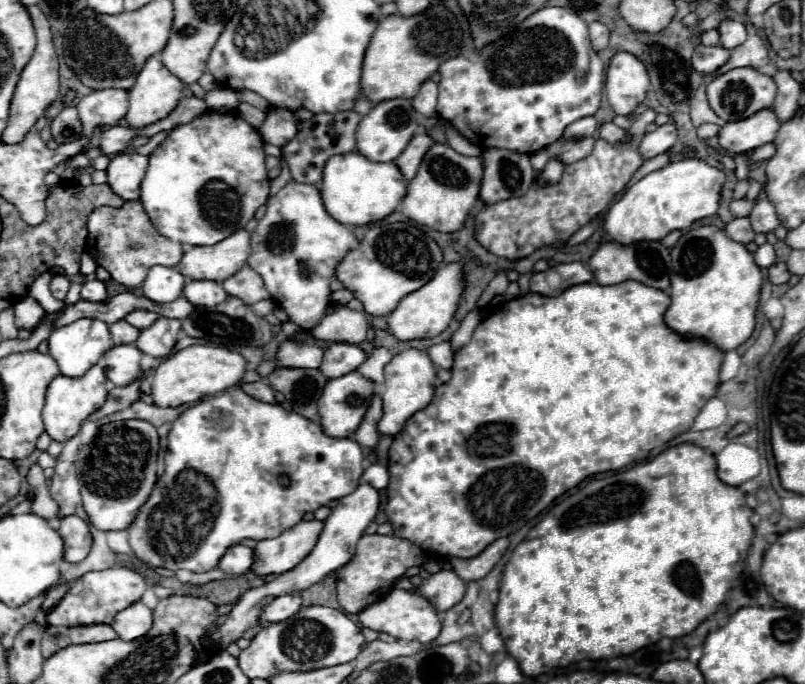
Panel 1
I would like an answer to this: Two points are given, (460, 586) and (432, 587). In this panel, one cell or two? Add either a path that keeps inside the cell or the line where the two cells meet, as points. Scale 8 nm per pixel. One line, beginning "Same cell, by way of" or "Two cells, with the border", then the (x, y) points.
Same cell, by way of (441, 587)

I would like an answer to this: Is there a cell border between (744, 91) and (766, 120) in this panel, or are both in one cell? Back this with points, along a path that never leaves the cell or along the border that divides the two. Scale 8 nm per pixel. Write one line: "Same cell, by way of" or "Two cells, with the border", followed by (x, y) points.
Two cells, with the border (727, 122), (734, 122), (739, 121), (740, 119), (750, 118), (750, 115), (757, 114), (758, 111), (765, 110), (766, 107), (773, 106)

